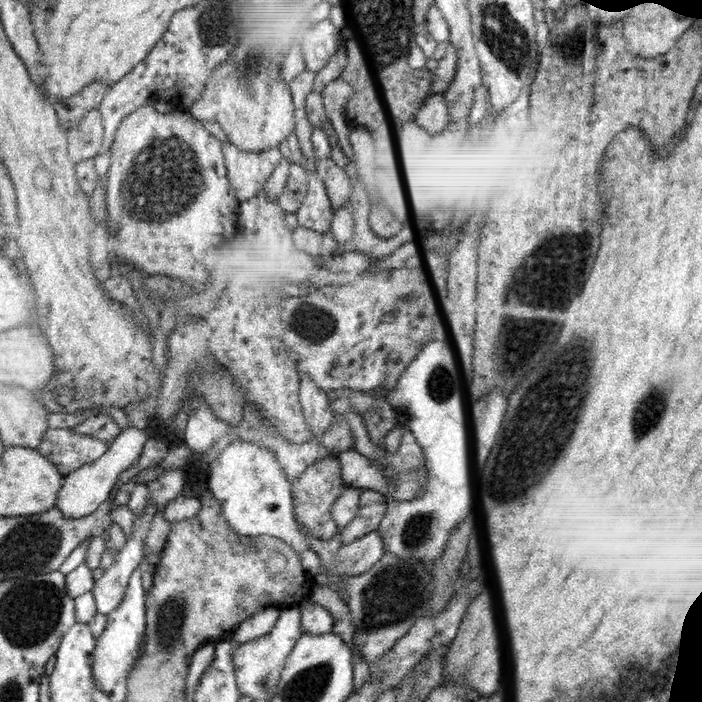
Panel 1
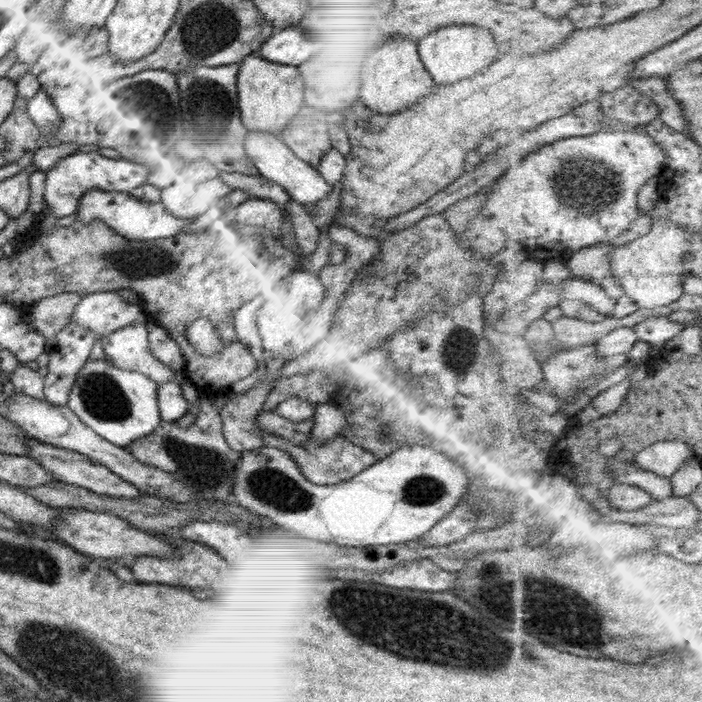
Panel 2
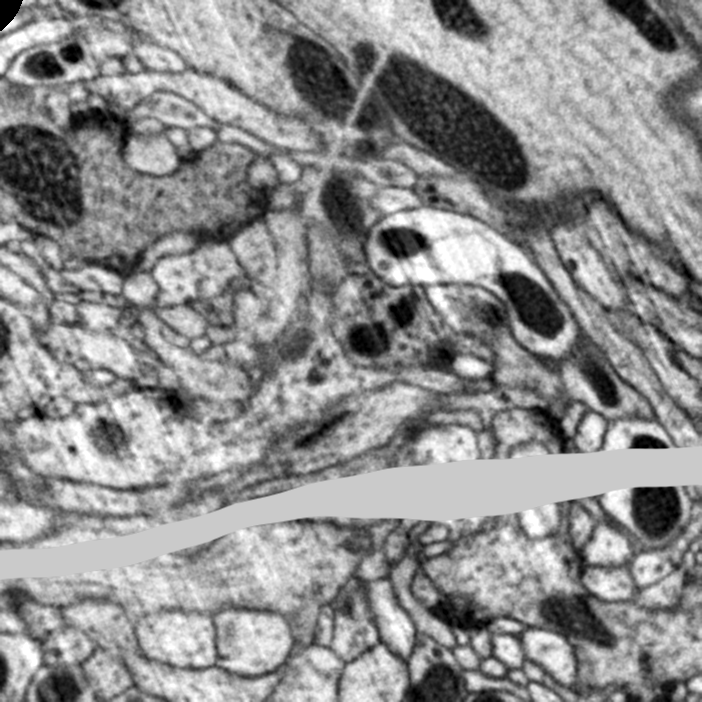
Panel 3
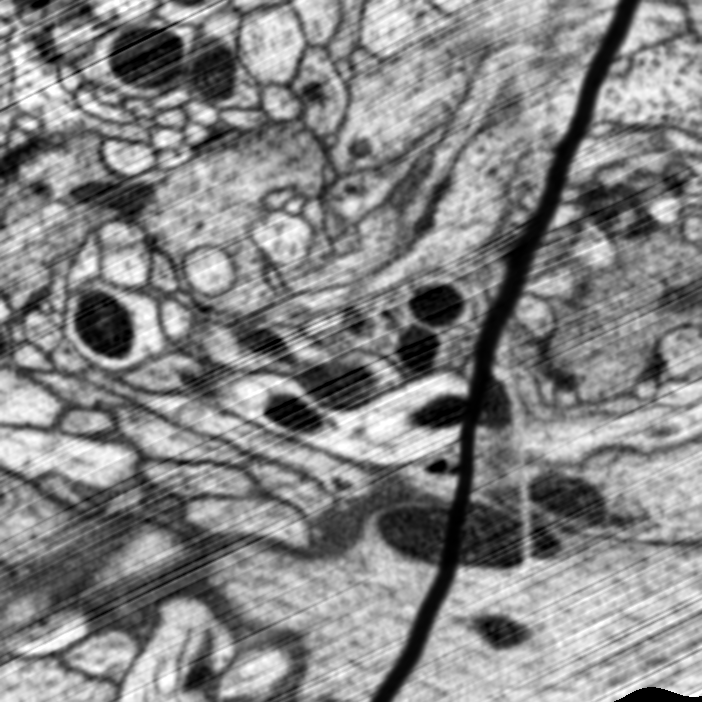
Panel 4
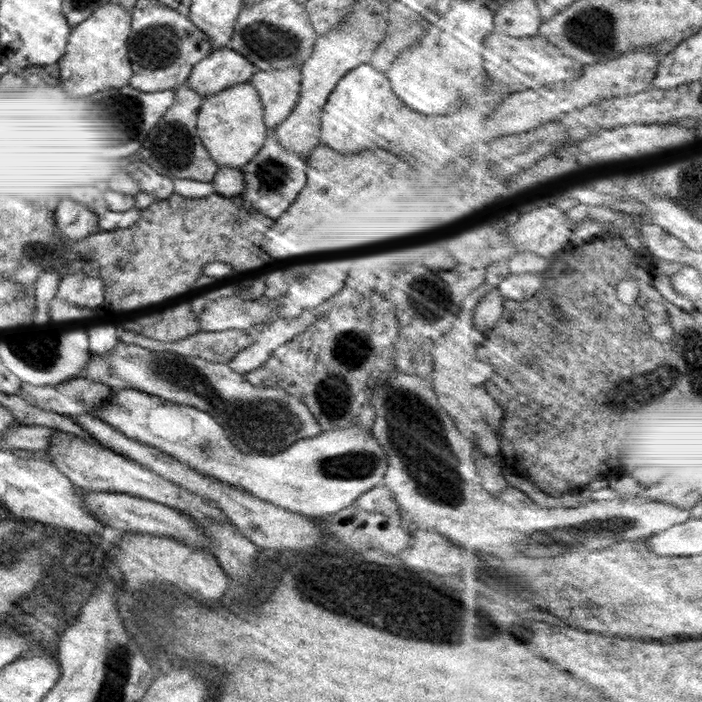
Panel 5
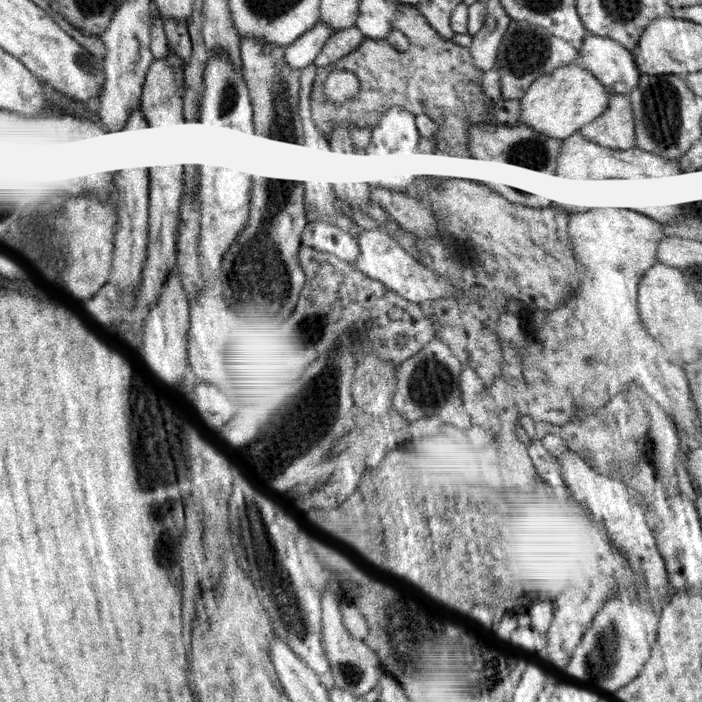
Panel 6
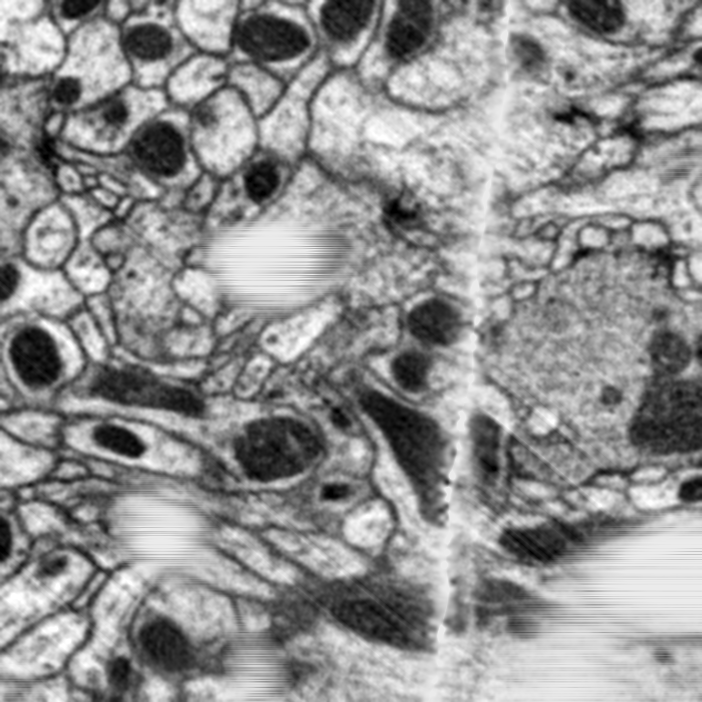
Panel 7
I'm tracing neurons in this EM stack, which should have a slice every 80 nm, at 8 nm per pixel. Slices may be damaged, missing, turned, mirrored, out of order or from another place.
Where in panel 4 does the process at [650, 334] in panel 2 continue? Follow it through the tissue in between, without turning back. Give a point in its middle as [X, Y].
[666, 210]

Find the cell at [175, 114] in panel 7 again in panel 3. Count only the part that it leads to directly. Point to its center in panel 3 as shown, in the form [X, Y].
[437, 689]

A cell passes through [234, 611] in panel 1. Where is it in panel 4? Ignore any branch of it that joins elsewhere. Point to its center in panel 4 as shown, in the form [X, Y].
[54, 195]

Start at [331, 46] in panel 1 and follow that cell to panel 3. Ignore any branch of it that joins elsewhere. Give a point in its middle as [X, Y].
[30, 273]

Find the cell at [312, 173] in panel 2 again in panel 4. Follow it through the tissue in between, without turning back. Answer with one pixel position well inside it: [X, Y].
[277, 103]

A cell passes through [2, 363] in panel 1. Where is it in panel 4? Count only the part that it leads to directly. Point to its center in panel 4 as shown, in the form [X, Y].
[395, 14]

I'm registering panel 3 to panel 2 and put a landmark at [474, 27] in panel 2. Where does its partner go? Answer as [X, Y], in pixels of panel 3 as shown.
[155, 658]

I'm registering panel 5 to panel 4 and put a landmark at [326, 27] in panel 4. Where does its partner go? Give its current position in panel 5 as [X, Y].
[289, 108]

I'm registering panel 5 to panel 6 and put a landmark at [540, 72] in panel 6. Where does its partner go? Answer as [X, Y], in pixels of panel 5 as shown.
[195, 145]

